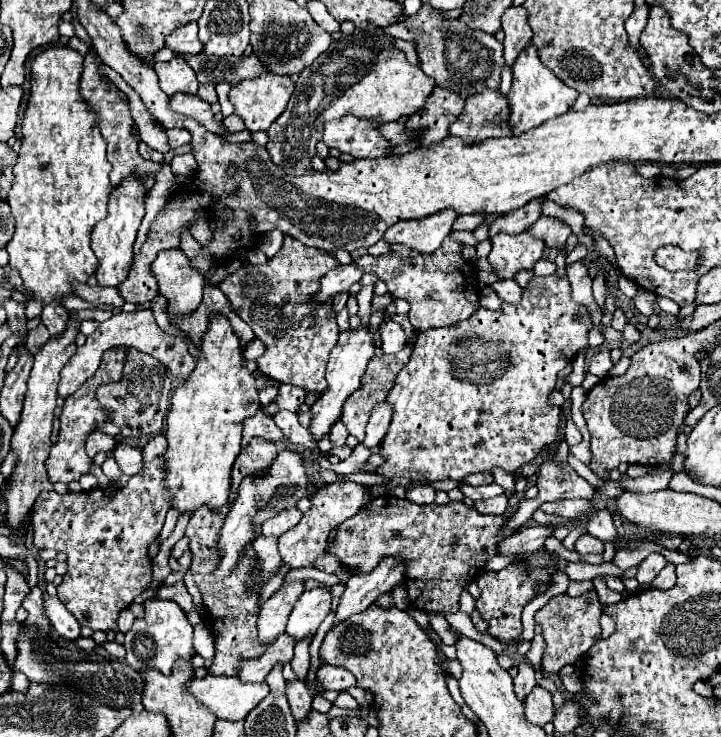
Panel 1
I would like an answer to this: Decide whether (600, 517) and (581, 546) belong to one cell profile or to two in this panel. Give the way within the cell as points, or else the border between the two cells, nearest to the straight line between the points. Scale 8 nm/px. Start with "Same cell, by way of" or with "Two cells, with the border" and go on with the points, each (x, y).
Two cells, with the border (585, 532), (591, 533), (594, 537), (597, 537), (598, 539), (601, 539), (604, 542)

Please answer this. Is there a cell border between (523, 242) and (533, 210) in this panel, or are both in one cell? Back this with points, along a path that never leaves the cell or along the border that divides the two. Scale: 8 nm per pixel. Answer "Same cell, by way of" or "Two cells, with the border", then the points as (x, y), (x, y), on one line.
Two cells, with the border (490, 239), (494, 238), (496, 235), (498, 235), (498, 233), (504, 232), (508, 235), (515, 235), (518, 233), (523, 233), (524, 231), (528, 230)

